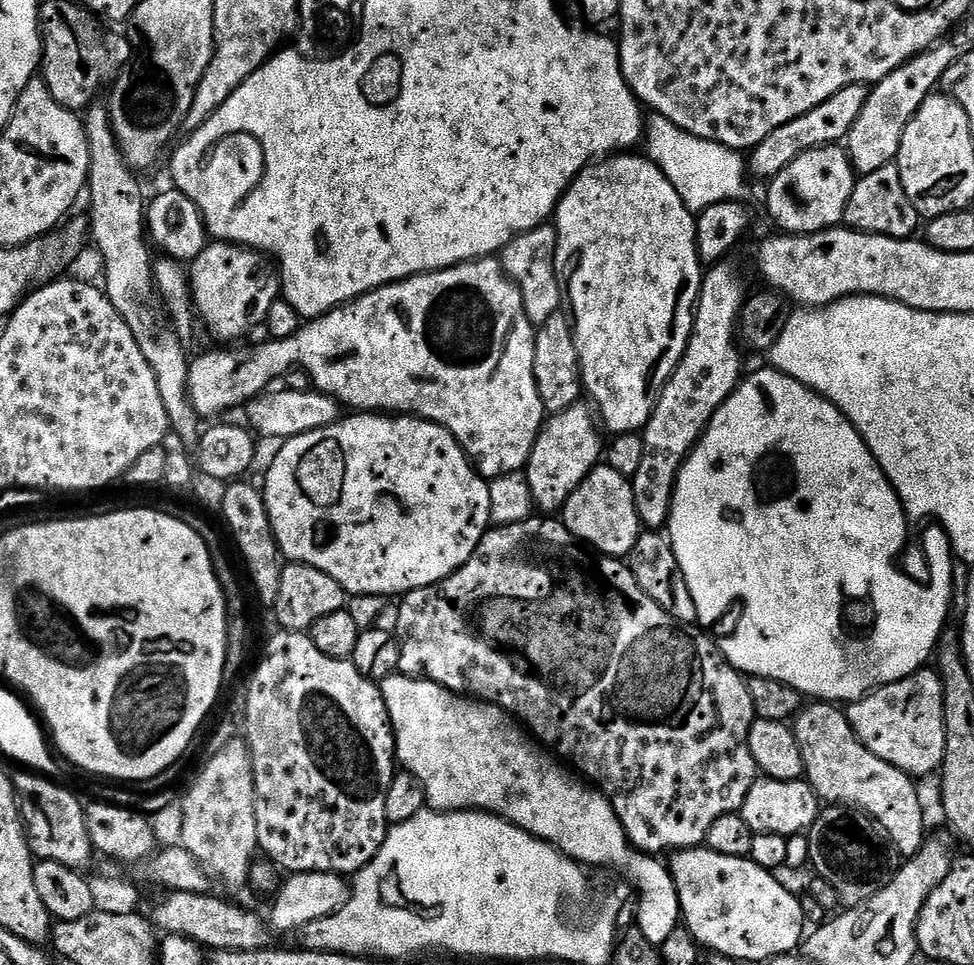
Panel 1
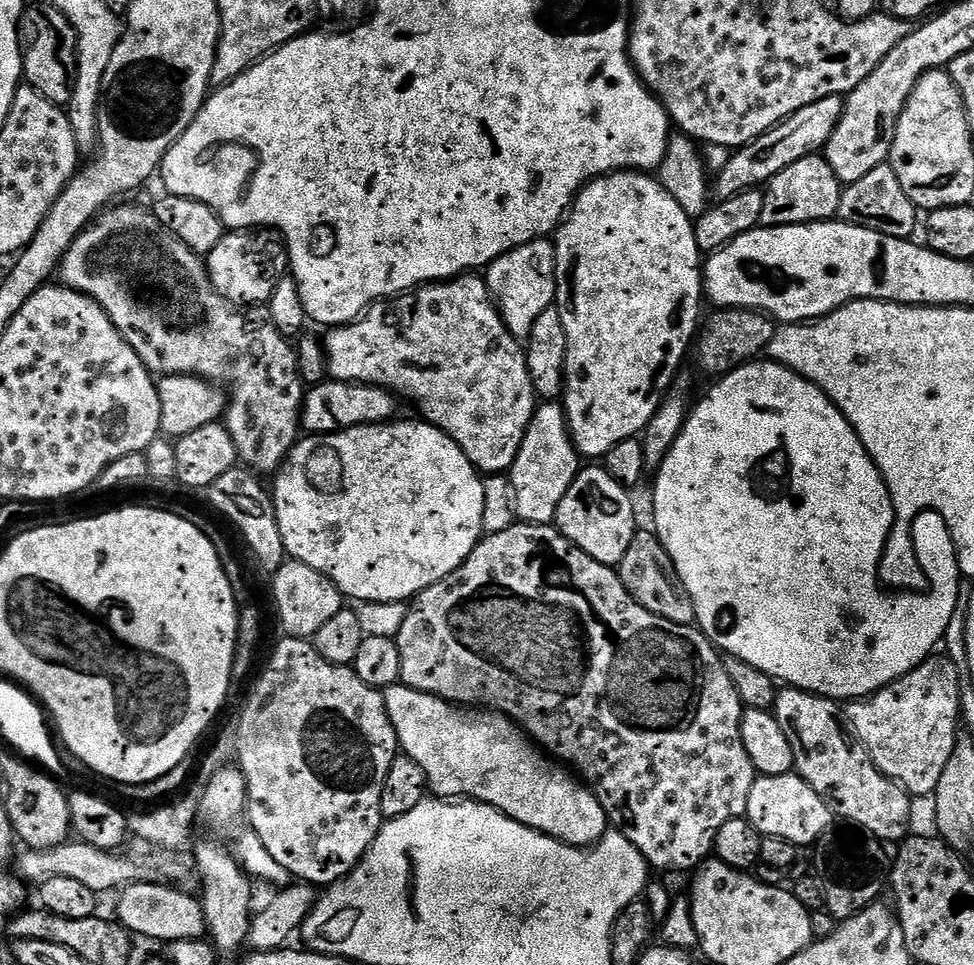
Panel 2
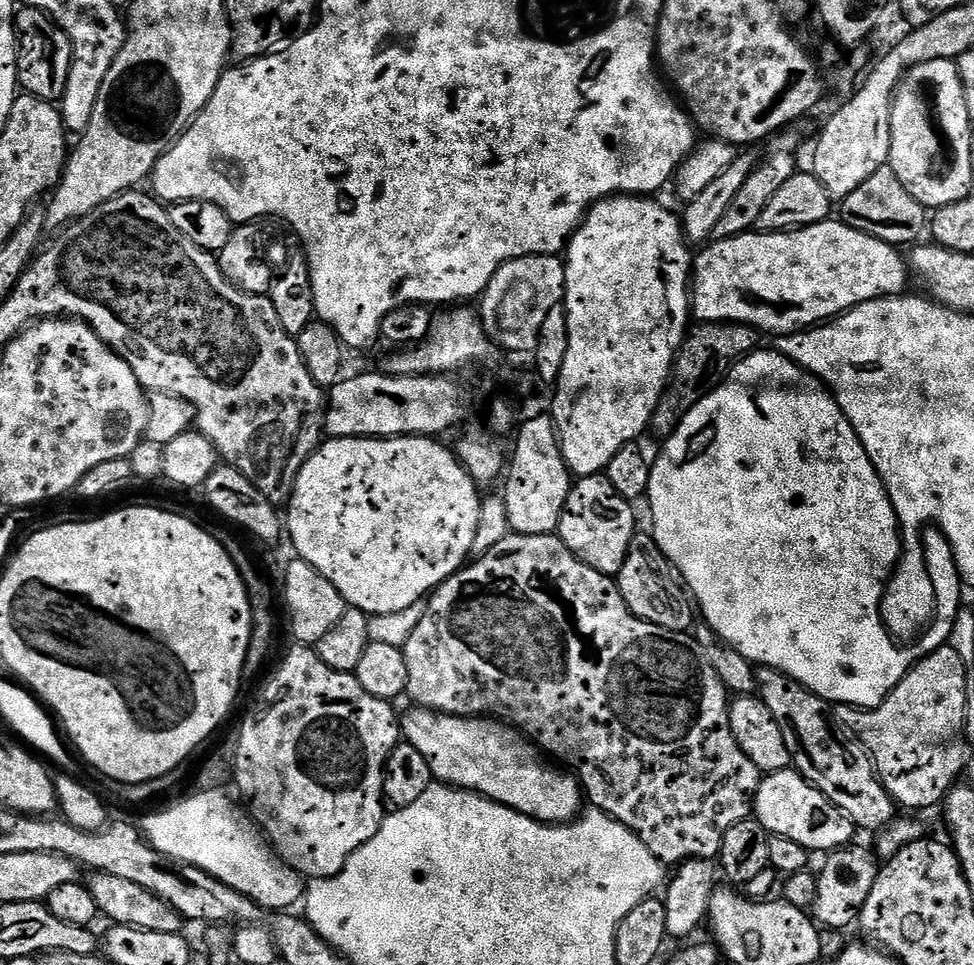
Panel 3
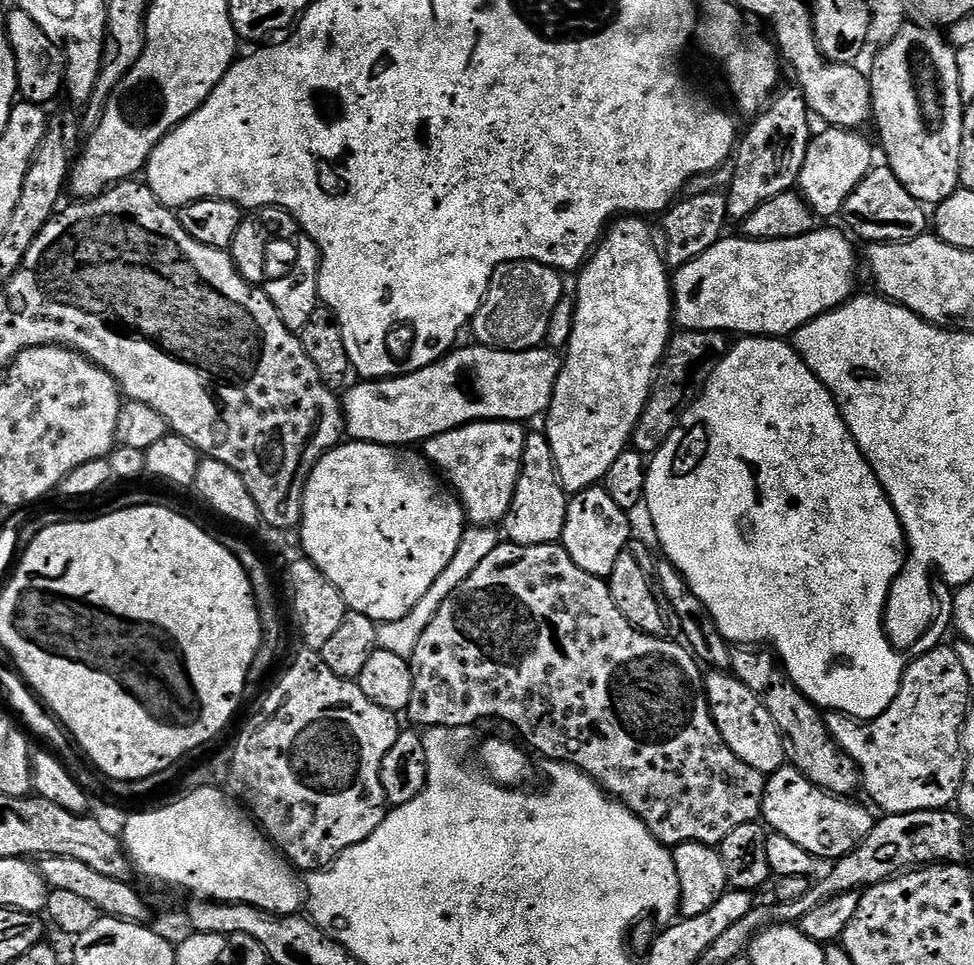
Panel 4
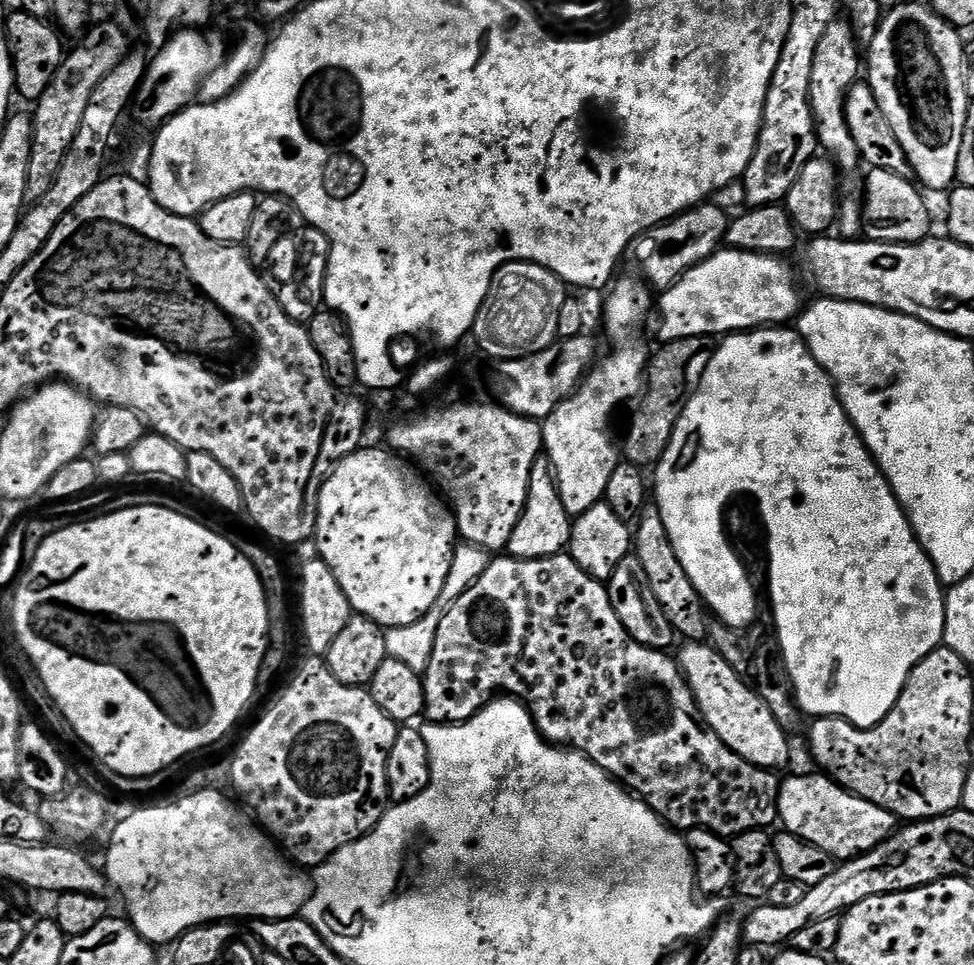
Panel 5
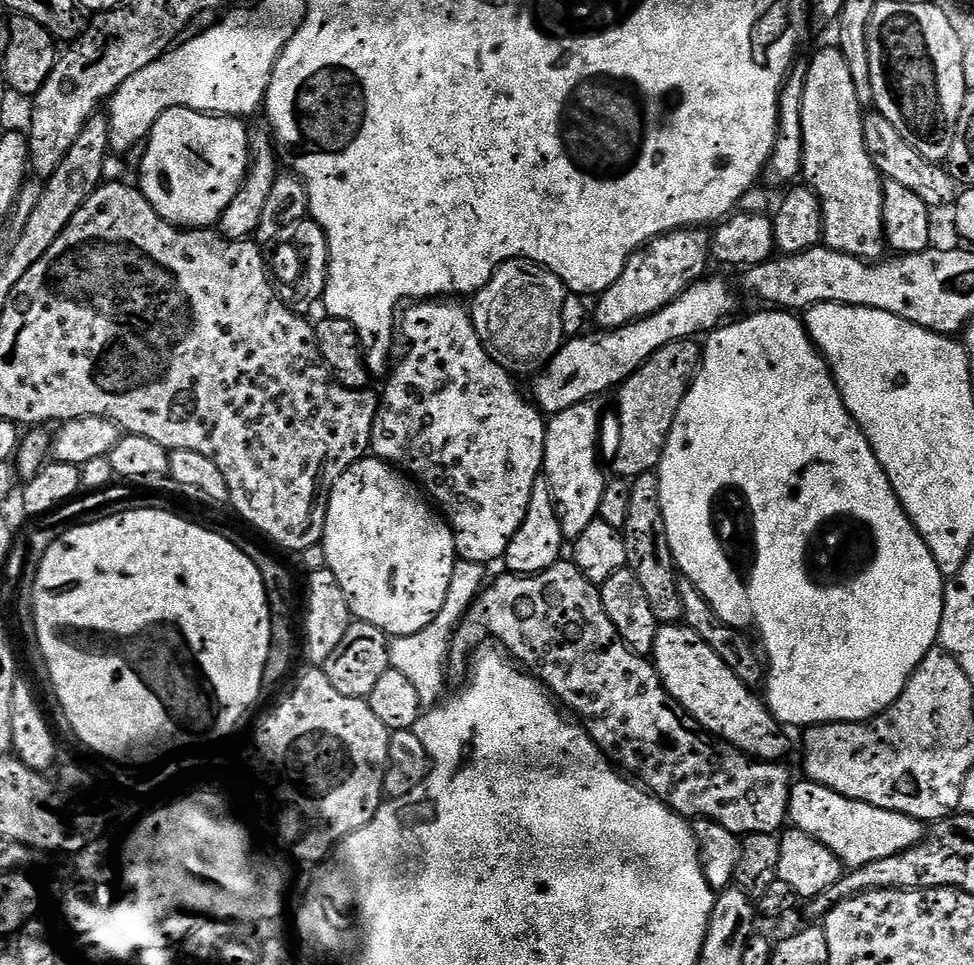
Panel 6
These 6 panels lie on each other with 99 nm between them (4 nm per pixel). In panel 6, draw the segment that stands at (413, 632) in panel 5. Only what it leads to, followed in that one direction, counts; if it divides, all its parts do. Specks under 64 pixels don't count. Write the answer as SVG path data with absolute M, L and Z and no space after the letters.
M457 559L454 574L450 578L450 590L446 590L446 602L442 602L442 610L434 614L434 622L430 622L426 630L418 630L418 634L395 637L388 645L391 667L399 668L406 678L410 678L410 682L414 682L421 705L436 706L441 703L440 695L444 692L448 671L448 654L452 651L452 635L485 587L484 572L485 565Z

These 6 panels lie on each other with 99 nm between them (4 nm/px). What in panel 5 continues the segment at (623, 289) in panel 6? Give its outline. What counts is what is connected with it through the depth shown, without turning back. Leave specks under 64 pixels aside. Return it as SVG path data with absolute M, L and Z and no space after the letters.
M713 202L697 204L670 218L657 228L650 229L640 237L635 245L636 260L640 263L639 275L653 289L663 290L680 280L688 268L702 263L708 256L712 256L725 243L728 235L729 213L724 213Z

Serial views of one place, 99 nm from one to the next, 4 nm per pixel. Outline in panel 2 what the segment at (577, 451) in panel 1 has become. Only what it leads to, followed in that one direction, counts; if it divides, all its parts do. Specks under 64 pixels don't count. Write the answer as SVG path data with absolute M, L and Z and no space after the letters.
M541 403L532 416L518 458L514 458L510 469L517 517L526 524L552 524L562 498L566 498L566 490L570 490L581 467L582 457L568 432L568 416L563 403Z

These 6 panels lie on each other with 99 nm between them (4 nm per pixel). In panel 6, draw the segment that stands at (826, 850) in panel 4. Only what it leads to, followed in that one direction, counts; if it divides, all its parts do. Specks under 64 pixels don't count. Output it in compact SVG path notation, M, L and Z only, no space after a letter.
M807 778L801 780L801 784L800 781L793 783L788 803L791 827L810 834L810 838L822 842L822 846L834 850L834 854L838 854L838 858L849 869L878 862L880 858L890 858L890 854L902 854L924 839L925 825L912 816L882 810L866 802L847 800L826 786Z

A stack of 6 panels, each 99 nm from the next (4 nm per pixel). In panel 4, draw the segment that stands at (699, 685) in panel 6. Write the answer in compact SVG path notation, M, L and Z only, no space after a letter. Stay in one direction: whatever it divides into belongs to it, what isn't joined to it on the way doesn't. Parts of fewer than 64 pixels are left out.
M712 670L704 677L704 689L708 695L708 705L712 711L714 722L730 750L746 766L754 766L754 770L771 774L785 767L784 735L778 730L774 718L770 718L770 710L762 706L758 694L750 690L728 670Z

